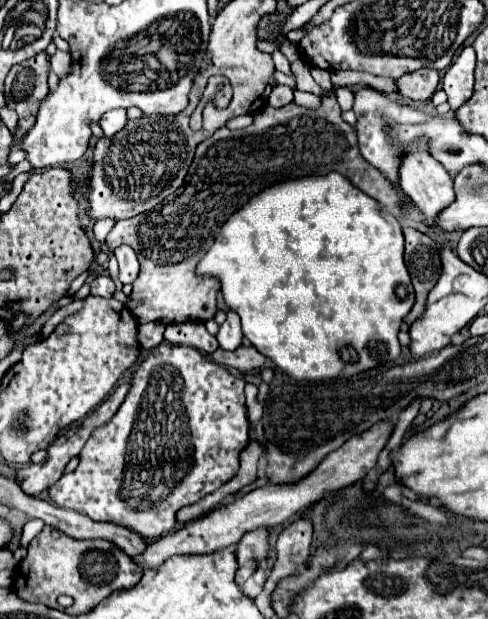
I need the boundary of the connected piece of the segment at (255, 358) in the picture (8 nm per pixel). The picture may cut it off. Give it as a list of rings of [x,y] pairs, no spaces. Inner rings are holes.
[[[241,346],[239,350],[227,352],[227,350],[217,350],[211,354],[211,358],[215,362],[219,362],[221,366],[231,366],[235,370],[239,370],[241,374],[253,372],[253,370],[261,370],[267,362],[267,358],[263,354],[259,354],[253,346]]]

